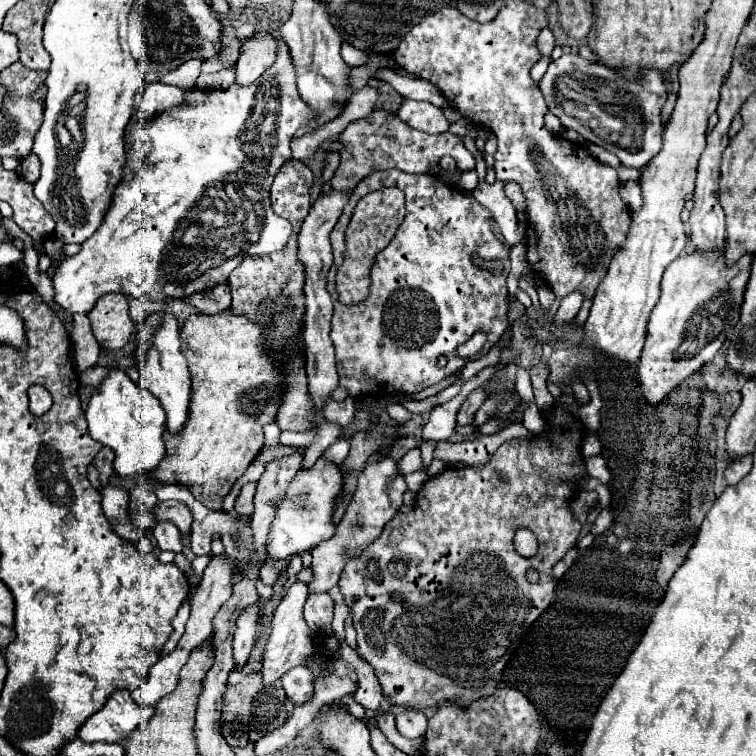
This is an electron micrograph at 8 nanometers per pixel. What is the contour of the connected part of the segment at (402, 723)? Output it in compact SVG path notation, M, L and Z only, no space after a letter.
M402 710L396 716L396 728L398 732L408 740L418 740L426 732L426 716L418 710Z

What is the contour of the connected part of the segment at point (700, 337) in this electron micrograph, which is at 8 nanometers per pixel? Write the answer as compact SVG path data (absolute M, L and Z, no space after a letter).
M720 250L716 254L696 254L694 252L688 256L676 258L666 268L662 276L662 294L648 318L646 340L644 340L644 348L642 348L642 356L638 364L638 382L650 406L658 406L660 400L666 398L684 378L700 370L722 348L728 336L728 326L734 326L740 318L740 306L742 306L746 282L750 276L750 264L752 264L752 256L742 256L732 268L726 268L722 250Z

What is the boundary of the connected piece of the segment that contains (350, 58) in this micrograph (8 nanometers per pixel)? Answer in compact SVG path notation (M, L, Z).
M342 44L342 58L348 66L360 66L360 64L366 62L368 54L364 50L358 50L358 48L350 46L350 44Z

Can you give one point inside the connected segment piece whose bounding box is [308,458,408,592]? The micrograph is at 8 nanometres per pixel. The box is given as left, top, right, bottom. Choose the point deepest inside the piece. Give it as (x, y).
(378, 496)

